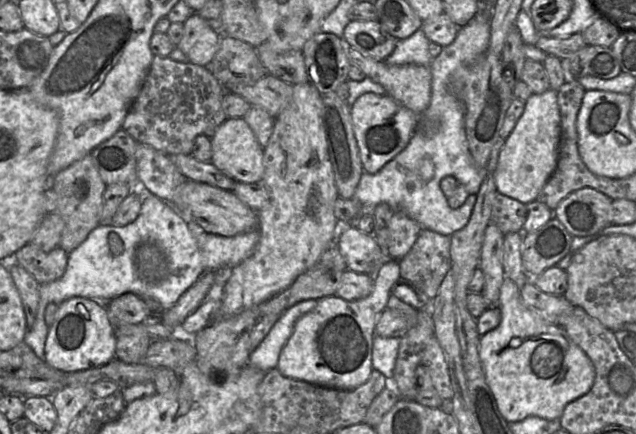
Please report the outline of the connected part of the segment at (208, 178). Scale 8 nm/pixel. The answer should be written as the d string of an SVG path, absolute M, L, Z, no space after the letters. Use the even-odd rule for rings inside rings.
M175 154L170 159L187 179L231 192L237 185L238 181L219 170L213 163L199 161L192 154Z

